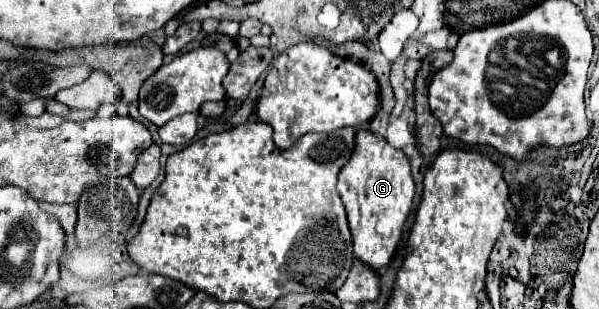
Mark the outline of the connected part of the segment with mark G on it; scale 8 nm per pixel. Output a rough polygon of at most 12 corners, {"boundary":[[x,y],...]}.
{"boundary":[[358,130],[338,176],[356,258],[380,270],[414,200],[406,154]]}

